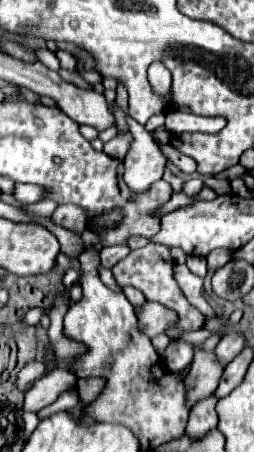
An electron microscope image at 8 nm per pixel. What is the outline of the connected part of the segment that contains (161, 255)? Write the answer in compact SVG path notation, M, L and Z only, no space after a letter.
M147 244L145 248L133 250L127 258L123 258L119 264L113 266L113 274L115 274L115 280L119 282L121 288L127 286L127 284L135 286L137 290L141 290L145 294L147 300L167 304L167 308L175 308L175 312L179 312L179 322L183 324L183 328L179 328L179 332L171 332L169 338L179 336L181 332L199 330L203 326L205 316L185 300L183 292L179 290L177 282L173 280L173 258L171 258L167 246L163 246L163 244Z

